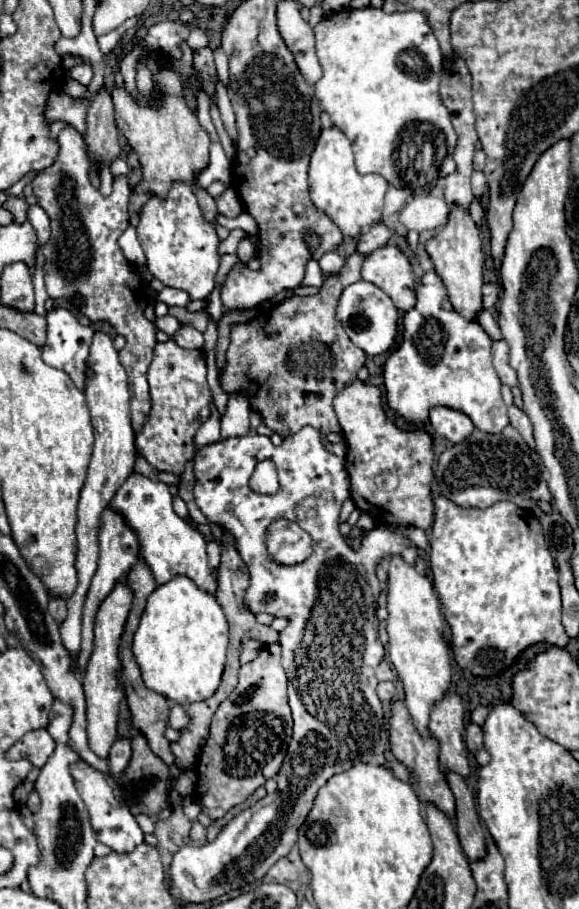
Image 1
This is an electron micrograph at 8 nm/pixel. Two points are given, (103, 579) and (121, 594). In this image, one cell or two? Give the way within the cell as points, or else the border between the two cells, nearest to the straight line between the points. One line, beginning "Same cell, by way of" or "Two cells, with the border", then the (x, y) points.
Two cells, with the border (87, 666), (88, 660), (90, 660), (90, 656), (92, 656), (94, 651), (95, 636), (93, 629), (100, 604), (112, 591), (112, 588), (125, 578)

